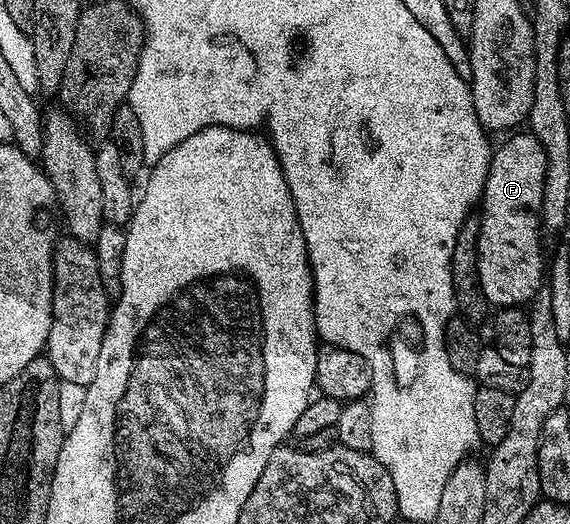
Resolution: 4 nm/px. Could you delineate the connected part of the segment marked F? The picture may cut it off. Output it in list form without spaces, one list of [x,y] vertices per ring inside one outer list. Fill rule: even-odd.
[[[517,131],[506,136],[501,146],[492,150],[489,171],[485,175],[485,192],[479,202],[479,279],[493,307],[525,307],[542,288],[545,277],[545,253],[541,250],[543,226],[541,223],[541,196],[547,175],[547,155],[543,143],[528,131]]]

